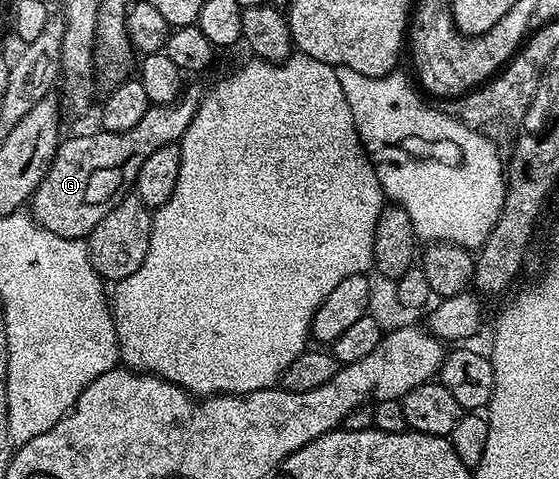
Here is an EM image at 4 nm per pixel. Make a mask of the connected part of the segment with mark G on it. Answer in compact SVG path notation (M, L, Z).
M185 91L171 105L150 104L147 115L143 115L143 119L139 119L139 123L131 127L131 131L122 133L96 131L97 133L85 133L82 137L66 136L57 149L53 164L46 171L45 177L31 198L33 220L55 235L88 238L89 232L103 220L103 215L107 215L107 211L115 208L124 197L130 196L137 183L139 167L143 167L147 155L151 155L151 151L159 151L159 147L176 145L180 142L181 136L187 131L191 119L197 113L198 104L198 94Z

